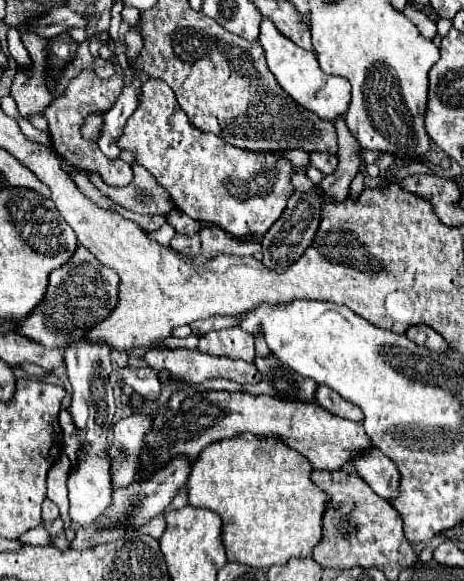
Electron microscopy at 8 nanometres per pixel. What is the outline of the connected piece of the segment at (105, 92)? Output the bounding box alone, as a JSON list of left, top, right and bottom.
[41,45,133,187]

